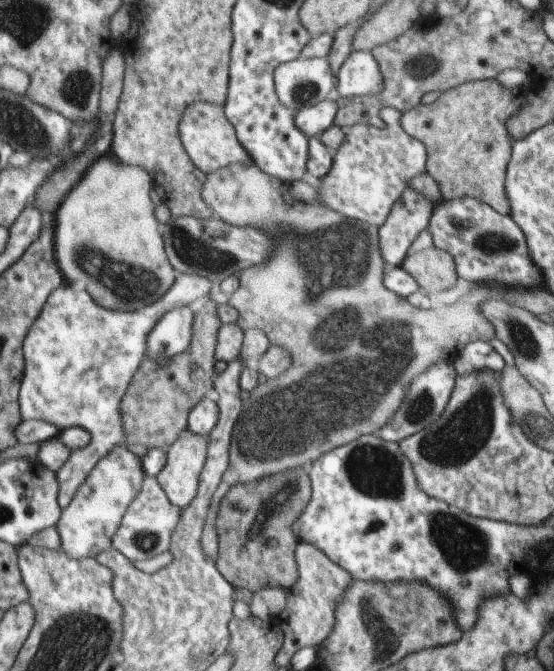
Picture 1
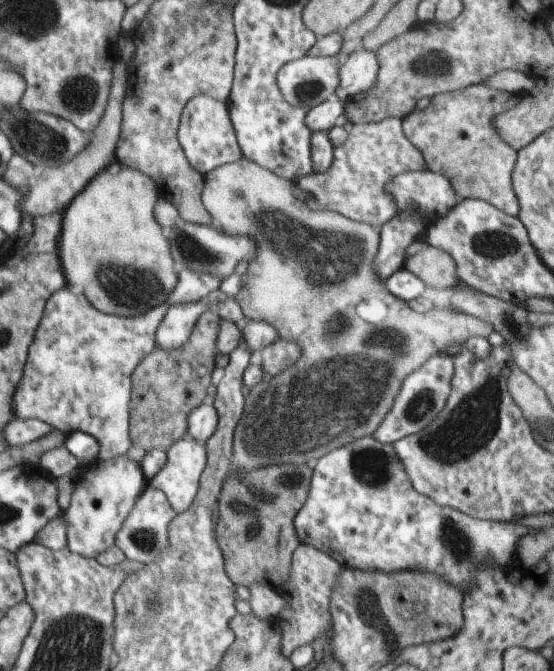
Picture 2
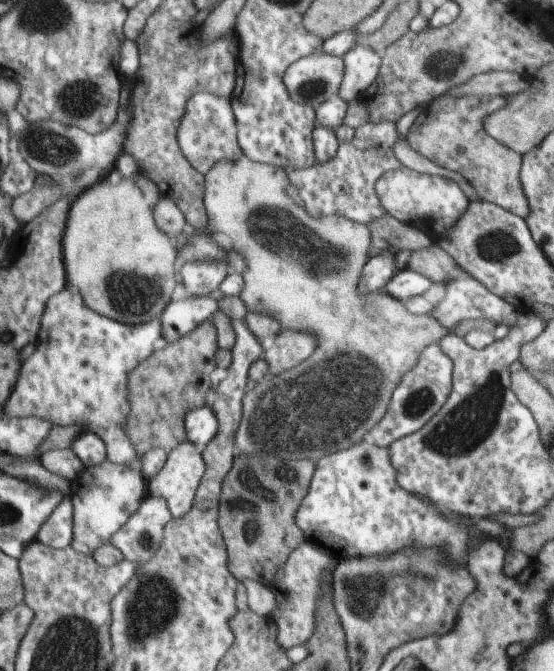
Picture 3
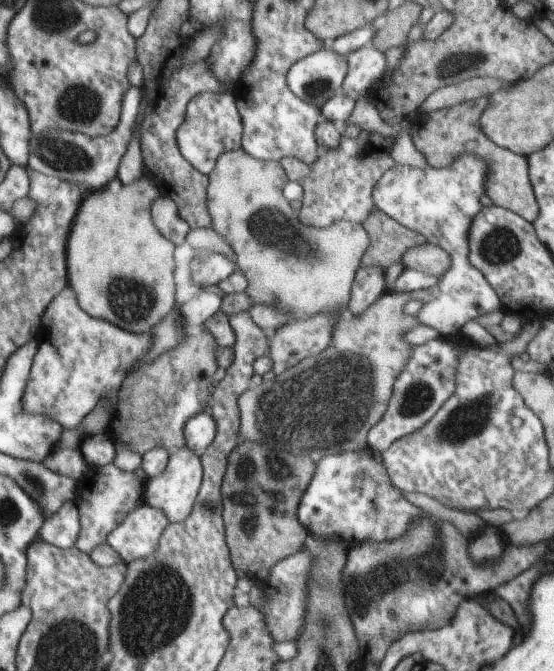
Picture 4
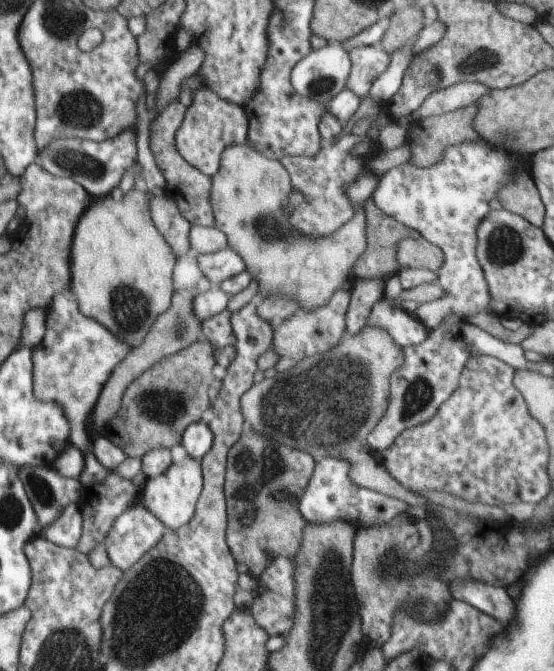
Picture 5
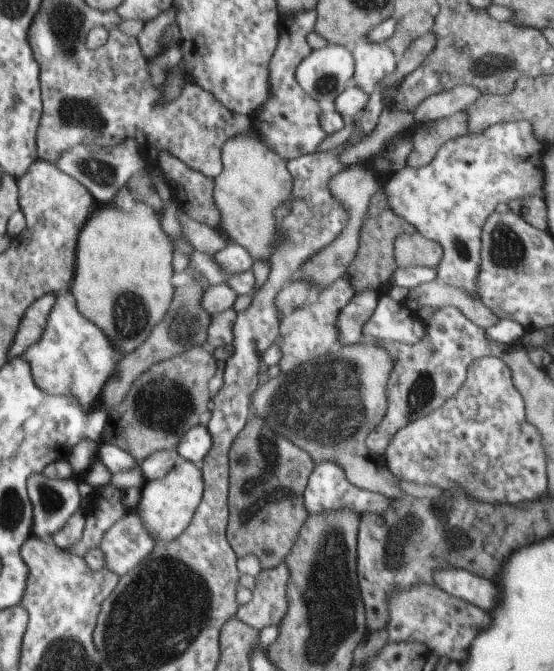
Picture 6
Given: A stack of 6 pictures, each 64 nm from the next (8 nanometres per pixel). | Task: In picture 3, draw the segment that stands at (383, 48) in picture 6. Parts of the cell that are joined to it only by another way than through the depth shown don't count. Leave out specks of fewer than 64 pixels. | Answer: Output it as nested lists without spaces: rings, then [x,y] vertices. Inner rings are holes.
[[[357,44],[343,56],[343,62],[345,62],[345,74],[343,74],[343,82],[337,94],[341,100],[349,104],[351,100],[363,98],[363,94],[371,86],[377,84],[383,58],[369,46]]]

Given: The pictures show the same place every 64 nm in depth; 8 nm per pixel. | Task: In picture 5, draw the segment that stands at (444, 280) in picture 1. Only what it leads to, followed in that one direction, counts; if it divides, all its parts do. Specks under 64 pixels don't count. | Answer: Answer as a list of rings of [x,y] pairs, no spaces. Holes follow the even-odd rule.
[[[405,238],[399,242],[399,266],[401,268],[423,268],[437,272],[443,264],[443,252],[439,246],[419,238]]]

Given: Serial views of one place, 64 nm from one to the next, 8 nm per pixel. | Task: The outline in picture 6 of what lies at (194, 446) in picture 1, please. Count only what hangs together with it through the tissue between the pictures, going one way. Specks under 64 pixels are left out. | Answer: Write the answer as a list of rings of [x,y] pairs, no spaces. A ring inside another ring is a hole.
[[[179,458],[177,466],[169,472],[167,478],[147,482],[141,488],[141,502],[137,506],[137,512],[141,514],[153,538],[157,540],[157,546],[171,544],[175,540],[181,540],[183,534],[191,528],[191,522],[195,520],[195,510],[201,498],[203,498],[203,484],[201,484],[199,468],[195,468],[193,462]]]

